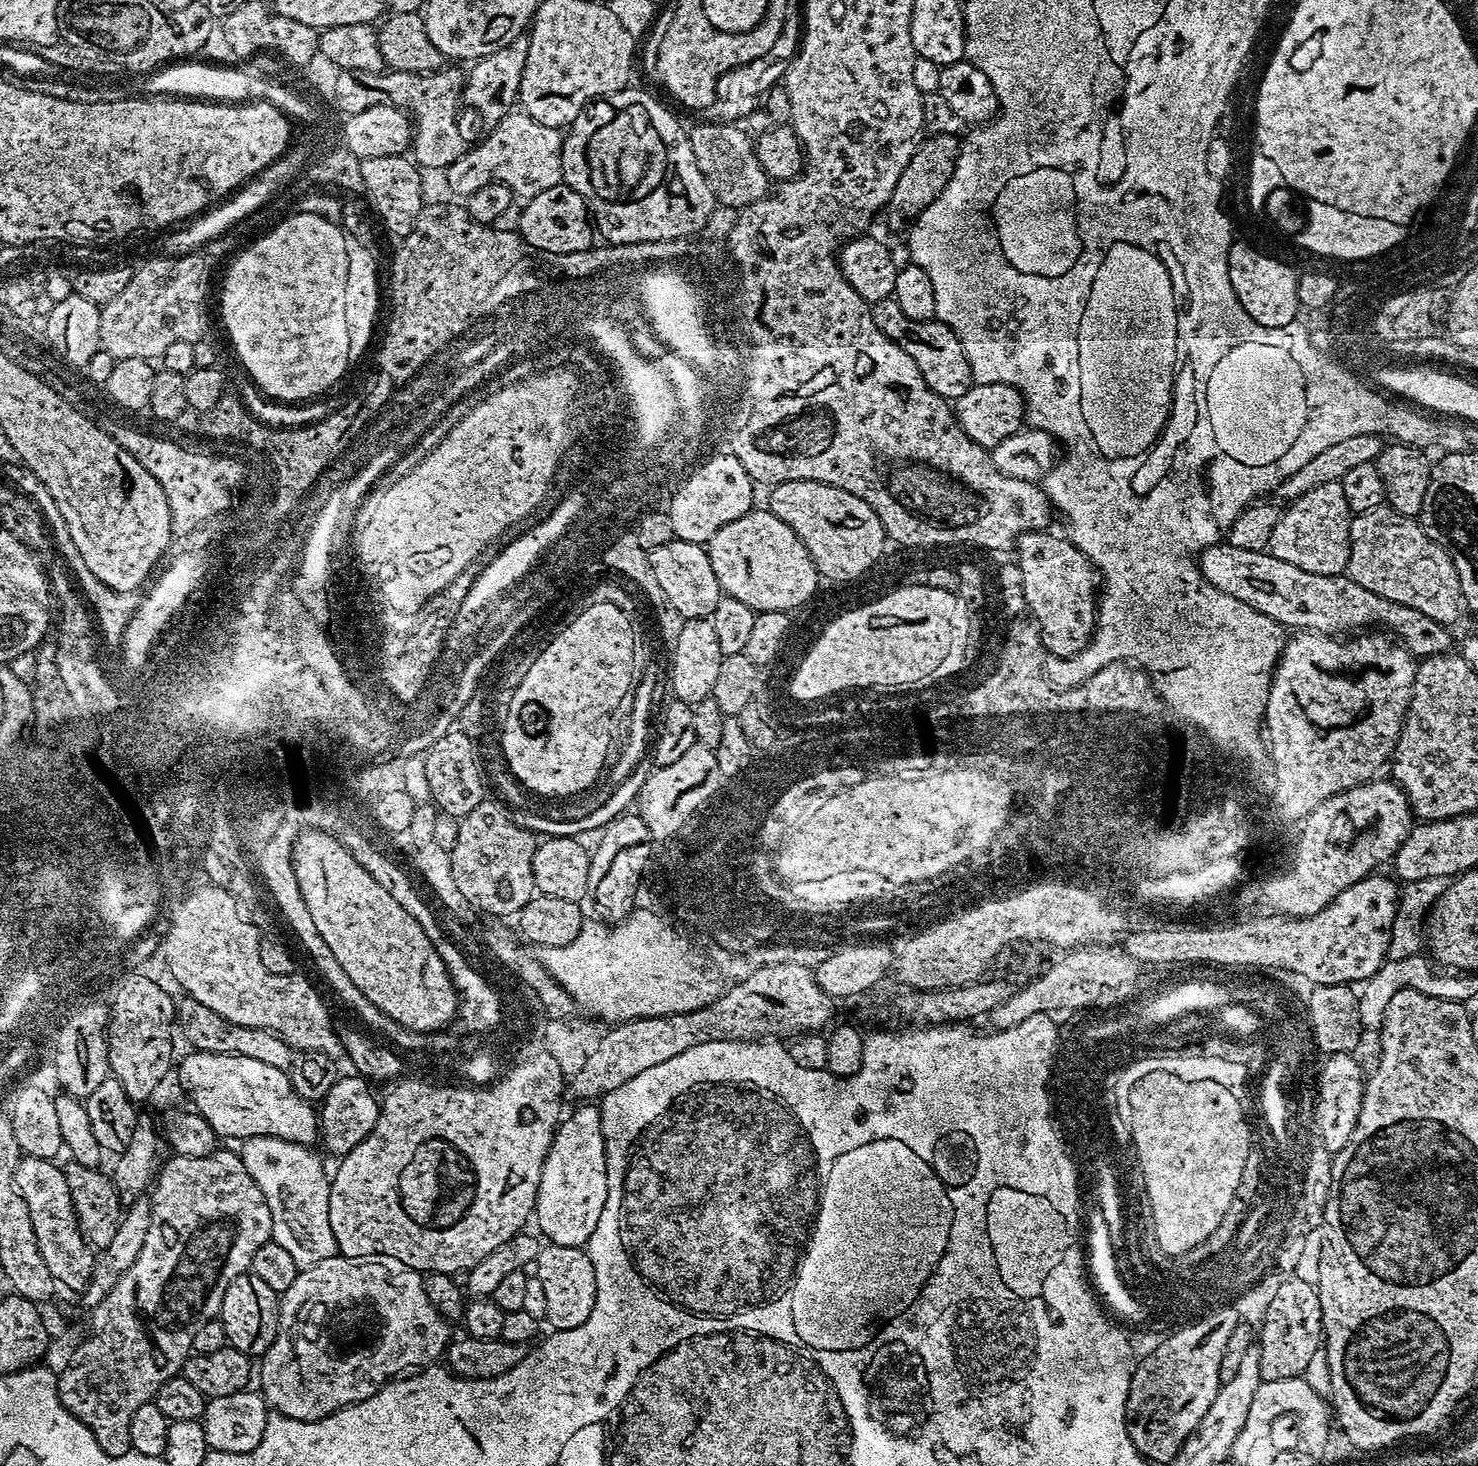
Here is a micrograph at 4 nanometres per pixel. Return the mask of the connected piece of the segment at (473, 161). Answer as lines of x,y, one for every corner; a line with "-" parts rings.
513,110
498,123
491,125
489,132
492,133
481,144
473,143
462,154
462,158
458,158
458,162
454,162
443,173
449,190
456,195
453,197
473,196
478,190
493,183
505,184
512,191
513,197
527,202
542,194
542,190
550,190
550,186
562,183
564,136
561,129
542,126
542,122
534,122
534,118
530,118
524,111

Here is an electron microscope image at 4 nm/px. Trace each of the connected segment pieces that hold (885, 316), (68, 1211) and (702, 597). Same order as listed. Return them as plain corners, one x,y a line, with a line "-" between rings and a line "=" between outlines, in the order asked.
895,298
878,301
871,305
871,310
874,326
878,326
878,330
882,330
886,338
902,346
902,350
906,350
906,354
910,354
910,358
918,362
918,370
926,386
934,390
934,394
938,394
943,400
954,402
962,398
966,390
972,388
974,381
970,362
962,350
962,342
954,334
954,330
950,330
950,326
946,326
941,320
935,318
931,320
906,318
906,314
902,314
902,306
898,306
=
24,1156
16,1171
16,1184
22,1190
22,1198
26,1198
26,1206
30,1210
30,1222
34,1222
34,1238
38,1238
38,1250
42,1250
50,1270
54,1274
64,1272
66,1279
74,1279
78,1223
63,1167
50,1160
=
670,539
662,546
654,546
648,552
650,567
663,587
670,606
678,610
684,621
703,620
711,617
714,606
721,596
720,583
714,574
714,566
710,566
710,558
705,545

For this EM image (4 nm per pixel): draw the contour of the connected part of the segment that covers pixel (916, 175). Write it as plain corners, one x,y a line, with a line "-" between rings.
950,133
929,135
921,139
918,150
910,158
910,162
906,162
906,170
902,170
902,178
898,178
898,186
894,186
894,194
890,194
886,205
888,224
894,231
903,233
912,221
922,214
922,210
930,206
930,202
939,198
954,174
956,159
960,156
961,143
959,135

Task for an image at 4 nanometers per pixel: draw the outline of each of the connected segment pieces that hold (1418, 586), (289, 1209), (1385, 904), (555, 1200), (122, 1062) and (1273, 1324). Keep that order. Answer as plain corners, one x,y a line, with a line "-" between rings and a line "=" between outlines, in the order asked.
1387,506
1353,515
1346,574
1358,582
1358,586
1366,586
1366,590
1378,594
1378,598
1390,598
1390,602
1410,606
1410,610
1418,610
1418,614
1426,614
1426,618
1434,618
1434,622
1445,626
1452,626
1459,618
1460,608
1462,612
1458,570
1454,570
1454,562
1450,562
1450,554
1446,554
1438,542
1431,540
1413,517
1398,514
=
252,1136
249,1140
239,1145
238,1155
250,1178
258,1182
258,1190
266,1198
266,1206
270,1206
270,1218
272,1219
272,1240
284,1247
294,1258
294,1262
301,1269
314,1266
322,1262
327,1256
337,1255
334,1230
330,1230
330,1183
329,1173
324,1173
318,1157
312,1153
311,1147
285,1140
275,1140
273,1136
=
1380,875
1363,876
1361,880
1354,882
1354,886
1346,886
1346,890
1342,890
1342,894
1338,894
1338,898
1334,898
1334,902
1330,902
1322,910
1318,910
1318,914
1307,916
1301,920
1294,920
1286,916
1256,914
1253,915
1256,916
1253,920
1240,920
1237,924
1212,924
1209,928
1191,928
1188,924
1160,924
1157,928
1148,928
1144,932
1146,937
1152,938
1152,946
1150,946
1148,941
1144,940
1141,942
1139,950
1133,949
1131,955
1144,966
1148,966
1148,964
1221,964
1224,968
1277,968
1280,974
1293,972
1295,975
1302,975
1308,978
1314,986
1317,984
1346,984
1356,986
1365,980
1369,980
1386,962
1388,943
1392,937
1392,927
1394,926
1394,918
1396,917
1396,908
1400,905
1400,888
1398,887
1397,881
1391,875
1389,875
1390,877
=
584,1102
572,1113
565,1115
556,1126
556,1133
552,1135
552,1145
542,1166
542,1178
536,1195
536,1210
534,1224
540,1227
539,1235
547,1243
571,1248
584,1248
598,1226
598,1218
602,1218
602,1210
606,1206
608,1193
608,1171
606,1170
606,1146
602,1134
600,1121
601,1109
595,1103
=
125,975
119,981
116,1001
113,999
110,1004
108,1067
114,1079
128,1092
129,1098
134,1102
141,1102
140,1100
150,1099
155,1094
156,1087
168,1076
168,1067
172,1064
172,1028
174,1032
178,1008
174,1000
172,1004
171,994
158,981
151,980
148,976
130,975
=
1296,1276
1293,1280
1284,1280
1272,1292
1268,1305
1264,1308
1264,1321
1258,1324
1258,1343
1260,1353
1258,1354
1258,1366
1260,1367
1261,1380
1277,1380
1278,1378
1294,1378
1303,1376
1306,1366
1314,1352
1321,1348
1324,1334
1324,1315
1320,1299
1316,1293
1315,1283
1311,1279
1303,1280

